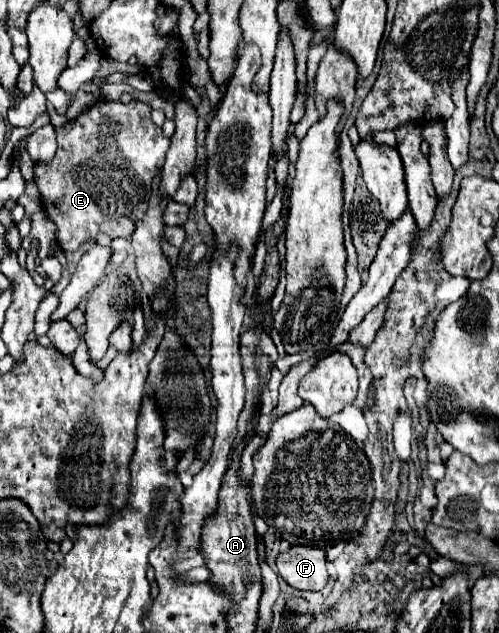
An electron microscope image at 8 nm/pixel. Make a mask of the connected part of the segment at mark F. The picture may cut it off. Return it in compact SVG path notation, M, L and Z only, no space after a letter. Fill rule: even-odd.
M292 545L276 557L276 567L278 575L300 591L320 591L328 581L326 557L318 547Z

